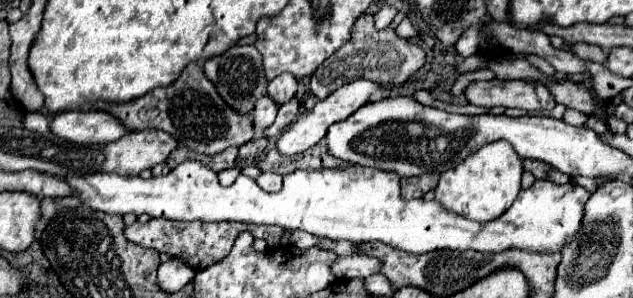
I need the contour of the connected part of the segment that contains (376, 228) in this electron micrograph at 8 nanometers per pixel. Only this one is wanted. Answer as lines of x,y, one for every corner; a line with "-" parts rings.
184,161
174,171
164,177
120,177
114,173
92,173
92,175
78,175
66,179
76,195
88,203
88,207
102,211
102,213
134,213
134,215
150,215
150,217
164,217
164,219
178,219
178,221
240,221
240,223
256,223
256,225
278,225
284,229
302,229
316,237
328,237
334,241
348,239
354,243
372,243
380,241
392,245
406,253
432,253
436,249
472,249
480,253
502,253
508,249
524,249
530,253
560,253
580,231
584,205
590,193
580,187
578,183
570,181
566,185
556,185
554,181
536,179
532,187
522,189
516,197
514,205
502,213
500,217
478,223
458,213
446,211
444,205
438,201
424,201
412,199
404,201
400,197
400,175
398,173
384,173
380,169
354,165
350,169
320,169
320,171
302,171
284,175
284,187
278,193
266,193
258,187
258,183
246,175
238,175
238,179
230,187
222,187
218,183
216,173
198,161

